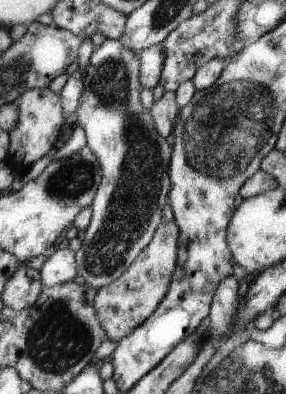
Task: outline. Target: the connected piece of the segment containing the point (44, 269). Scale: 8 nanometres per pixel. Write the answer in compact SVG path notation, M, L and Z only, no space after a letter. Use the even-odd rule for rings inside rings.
M69 248L58 249L51 253L38 270L40 282L45 287L71 281L77 273L74 252Z

